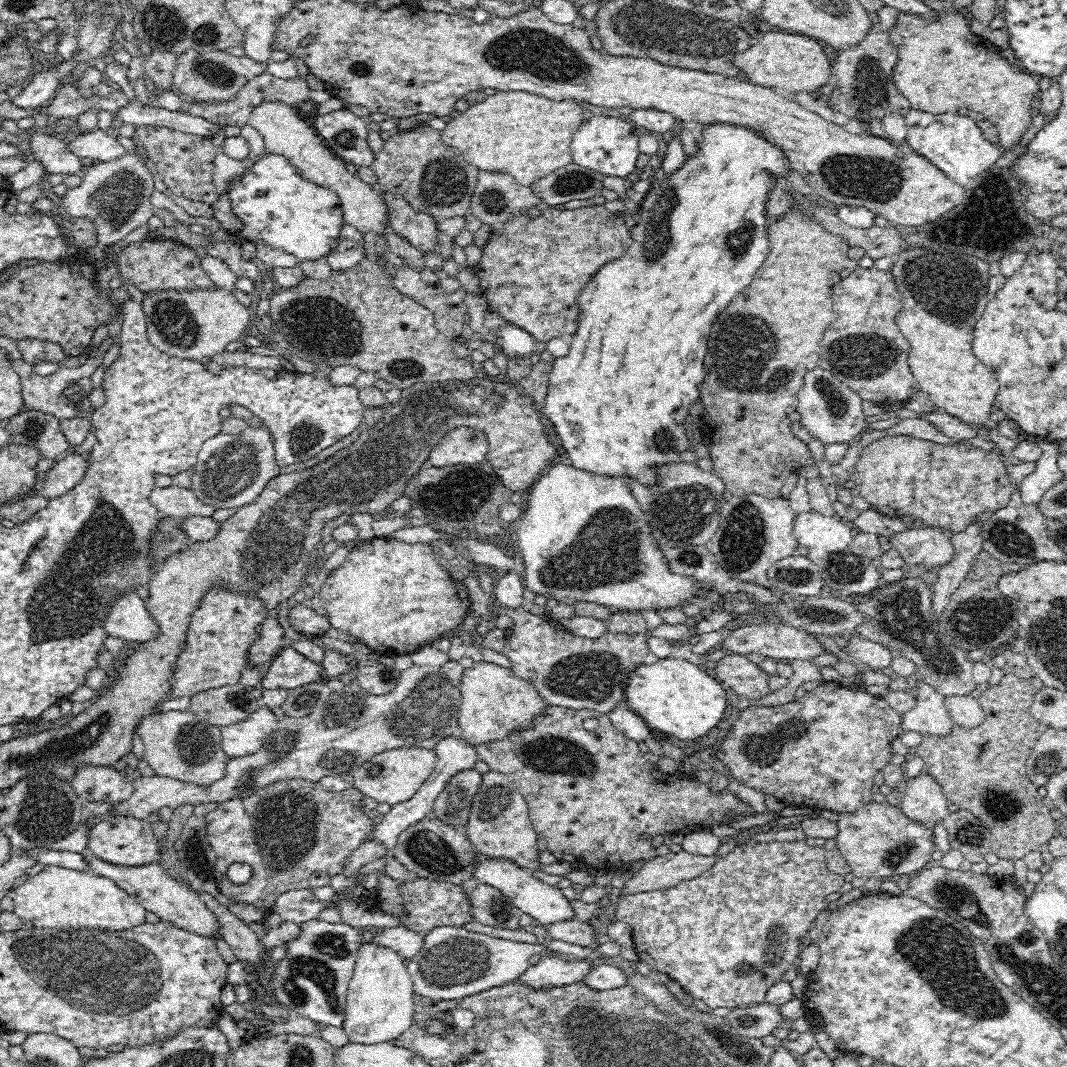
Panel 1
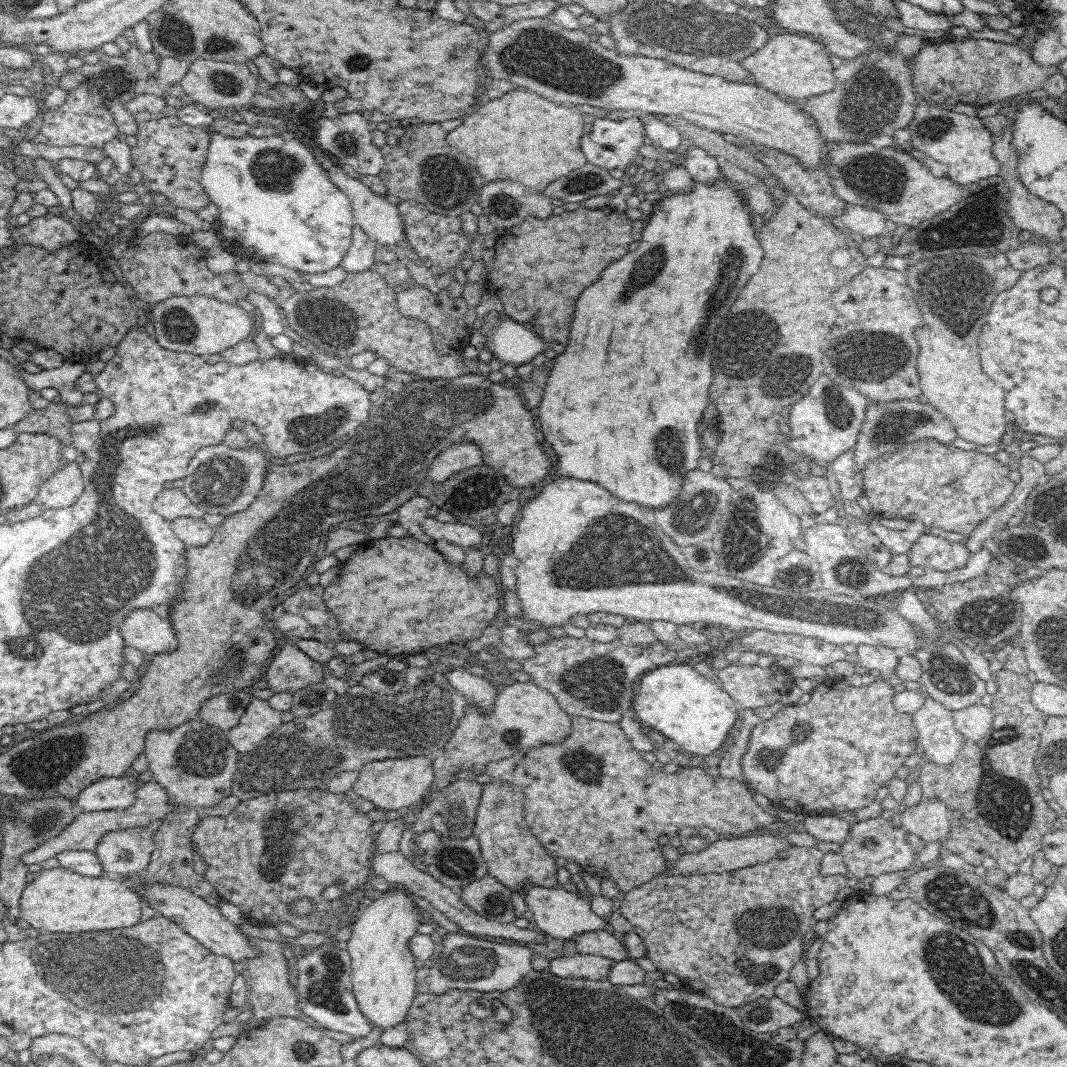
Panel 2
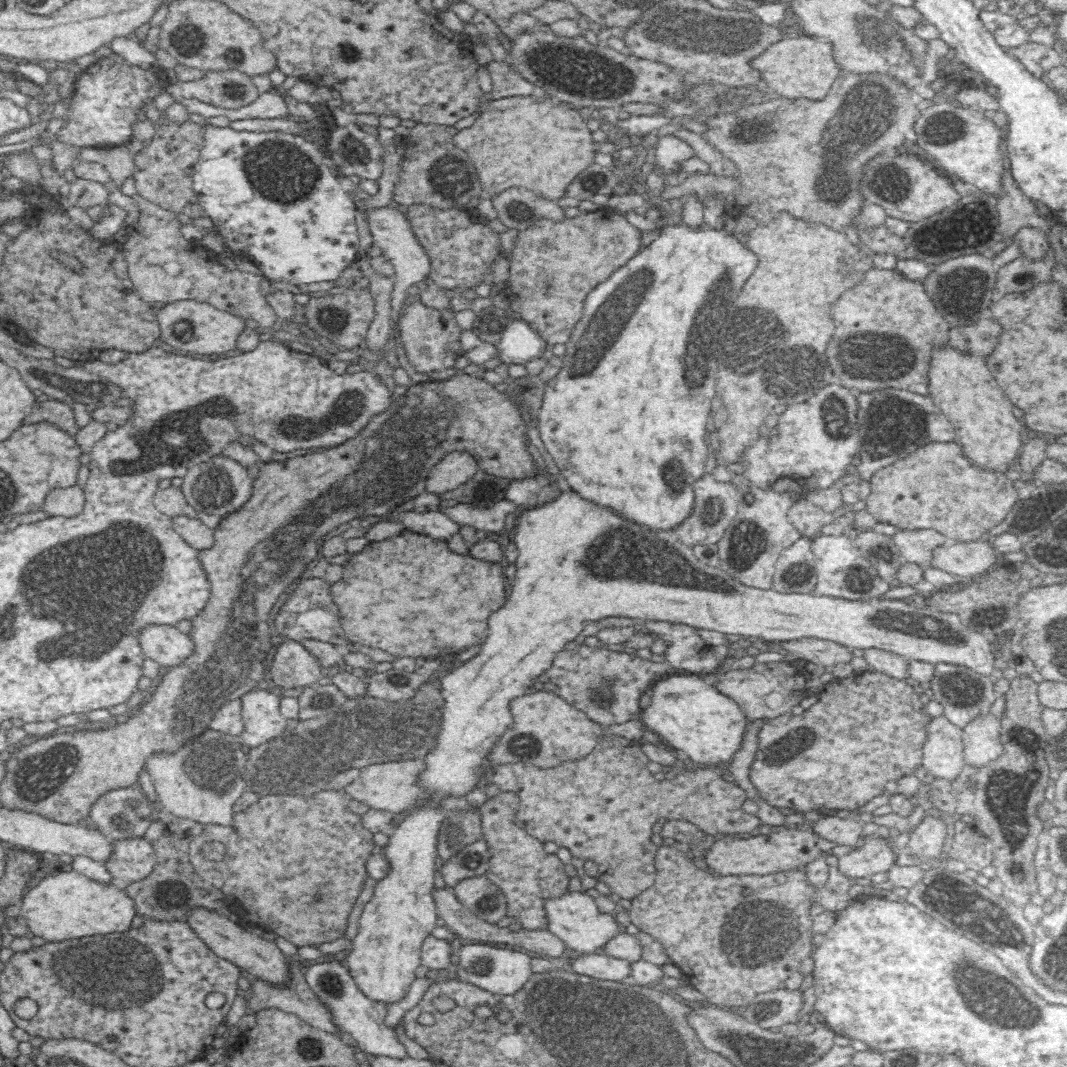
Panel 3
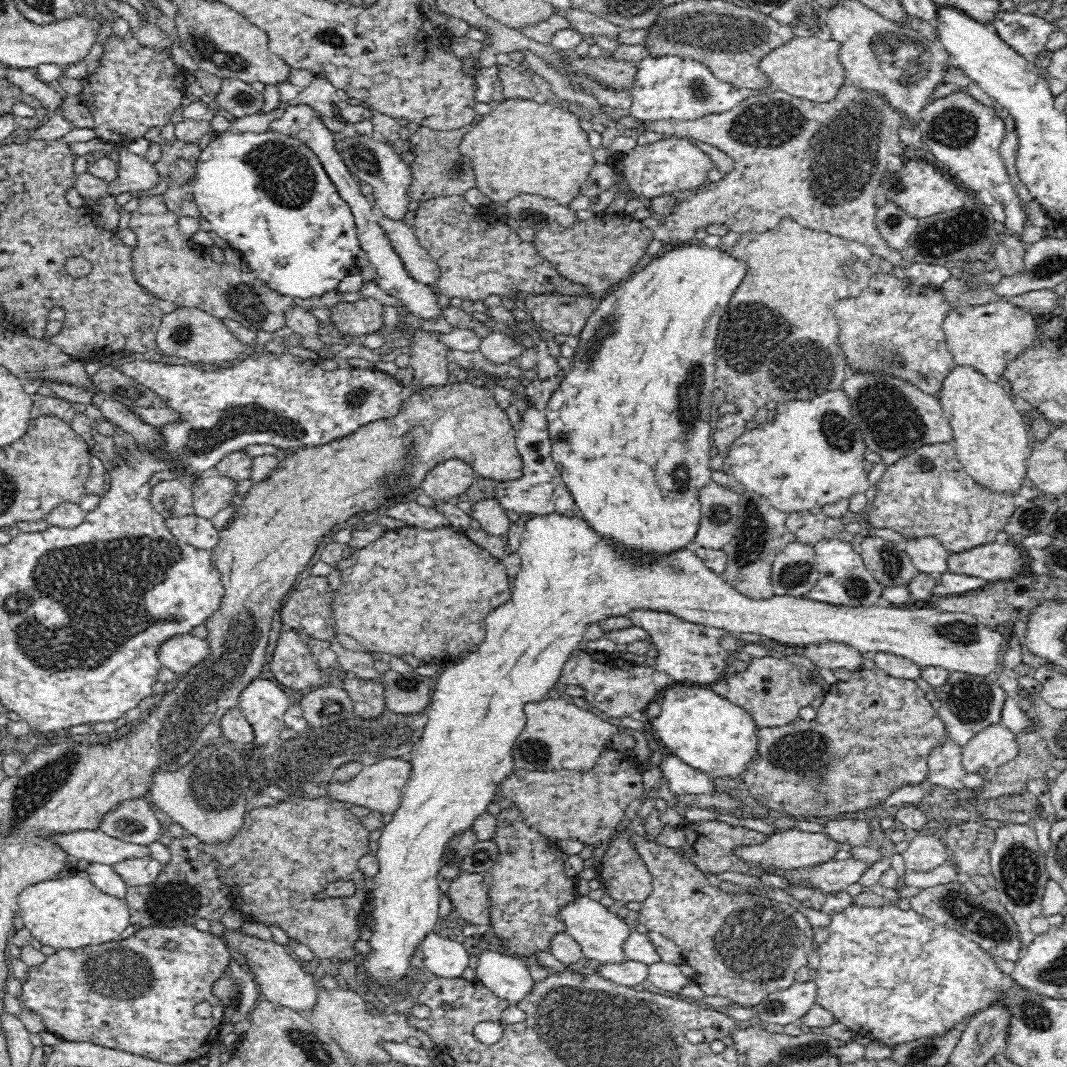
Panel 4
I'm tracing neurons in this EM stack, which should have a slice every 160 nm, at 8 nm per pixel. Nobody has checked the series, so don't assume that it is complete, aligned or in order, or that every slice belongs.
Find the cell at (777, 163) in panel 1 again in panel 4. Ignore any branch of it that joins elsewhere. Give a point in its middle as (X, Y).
(630, 428)

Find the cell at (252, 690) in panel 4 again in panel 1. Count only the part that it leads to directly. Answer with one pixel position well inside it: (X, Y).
(240, 740)

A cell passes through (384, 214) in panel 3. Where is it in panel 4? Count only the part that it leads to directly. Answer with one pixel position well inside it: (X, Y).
(421, 266)

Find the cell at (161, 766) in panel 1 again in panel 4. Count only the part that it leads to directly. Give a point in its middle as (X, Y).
(208, 798)

